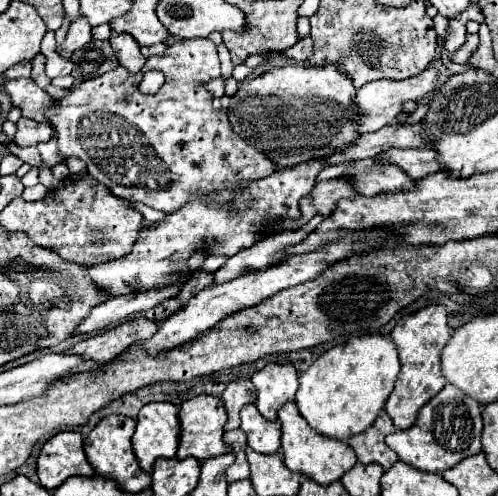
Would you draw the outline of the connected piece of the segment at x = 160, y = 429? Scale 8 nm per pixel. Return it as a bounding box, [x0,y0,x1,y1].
[132,402,180,472]

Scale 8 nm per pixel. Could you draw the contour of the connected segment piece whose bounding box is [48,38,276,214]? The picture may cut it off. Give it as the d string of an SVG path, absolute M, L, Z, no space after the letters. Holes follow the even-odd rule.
M208 38L196 40L182 40L168 46L164 56L152 56L144 64L138 74L128 72L126 68L118 66L112 72L106 72L98 78L84 80L74 90L56 100L56 108L48 110L48 120L54 122L58 130L58 150L64 160L70 156L80 158L86 164L88 174L104 184L112 194L124 200L142 202L154 210L164 214L178 210L188 198L196 194L220 192L220 200L230 198L230 188L236 182L248 182L256 178L266 178L276 170L276 166L264 158L264 154L250 148L230 126L226 110L214 110L212 94L202 86L202 82L210 82L220 76L220 60L216 44ZM148 70L160 70L166 76L164 86L152 94L140 94L138 84Z

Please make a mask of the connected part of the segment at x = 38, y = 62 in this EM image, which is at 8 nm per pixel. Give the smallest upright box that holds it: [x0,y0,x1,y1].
[32,54,52,88]

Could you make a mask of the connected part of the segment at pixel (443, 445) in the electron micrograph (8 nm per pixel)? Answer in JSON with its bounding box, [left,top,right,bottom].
[386,384,482,472]

